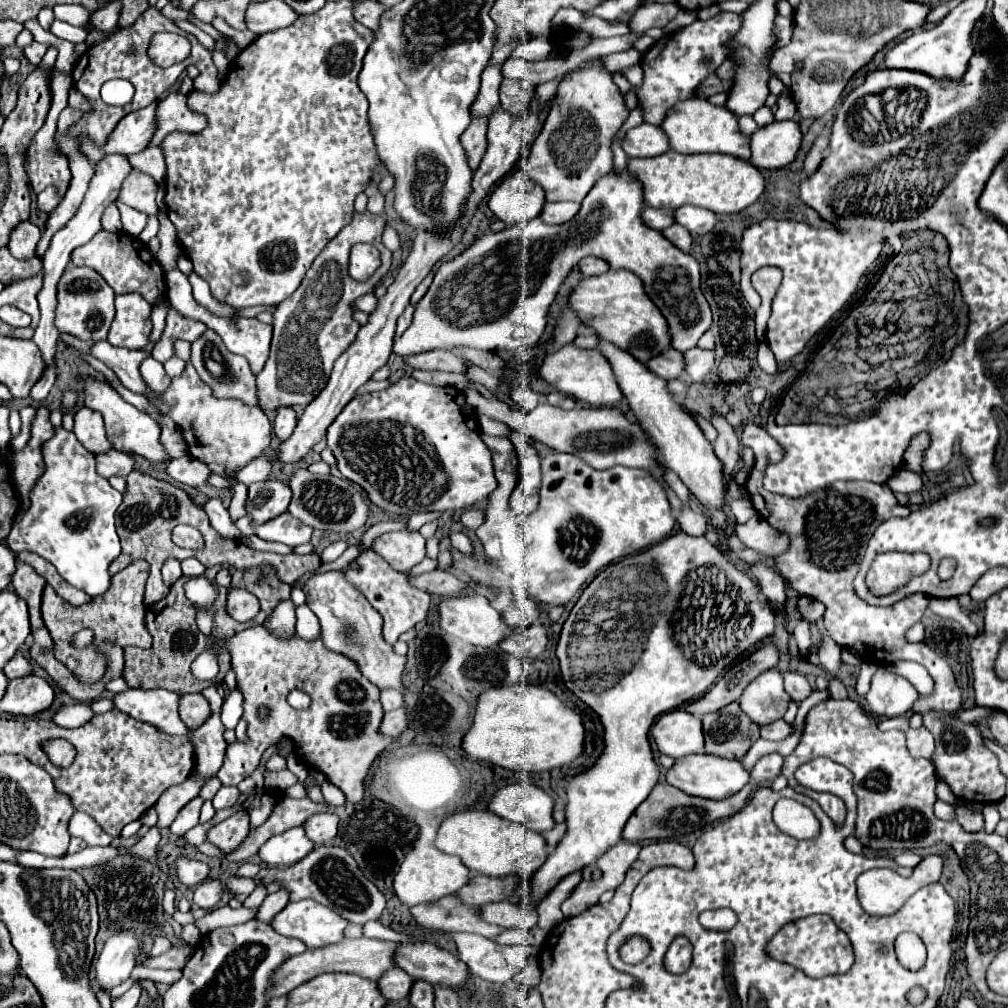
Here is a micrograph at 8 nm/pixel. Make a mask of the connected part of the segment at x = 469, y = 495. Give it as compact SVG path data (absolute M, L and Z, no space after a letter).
M411 376L401 378L387 390L355 396L327 428L327 446L337 458L339 472L359 484L377 508L397 516L433 510L465 510L487 498L497 486L491 452L481 440L477 414L465 402L465 394L457 388L431 386Z

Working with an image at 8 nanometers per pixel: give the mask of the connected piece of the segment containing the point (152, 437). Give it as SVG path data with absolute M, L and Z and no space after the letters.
M89 378L85 382L85 406L91 408L91 410L97 410L101 412L103 420L105 420L105 430L107 430L107 436L109 440L113 442L113 446L121 452L127 452L127 454L135 454L135 456L141 456L145 458L147 462L167 462L171 460L161 444L161 428L159 424L145 412L137 410L135 406L131 406L129 402L125 402L109 384L101 384L93 378Z

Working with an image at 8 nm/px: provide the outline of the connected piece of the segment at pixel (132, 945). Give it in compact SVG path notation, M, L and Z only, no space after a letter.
M121 930L113 934L97 960L97 986L111 990L113 986L127 980L135 968L135 954L141 948L133 930Z

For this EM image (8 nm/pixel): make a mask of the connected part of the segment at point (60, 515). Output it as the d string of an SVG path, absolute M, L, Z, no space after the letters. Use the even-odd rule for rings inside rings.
M59 432L51 438L51 442L43 444L43 456L45 474L39 478L35 490L31 490L31 506L25 510L21 522L13 524L7 544L15 554L19 550L27 550L43 556L57 568L65 582L87 592L89 596L103 596L111 586L111 574L107 570L109 562L121 552L113 518L115 508L121 504L121 494L97 474L95 456L85 450L73 432ZM59 454L71 454L91 462L61 468L59 472Z

